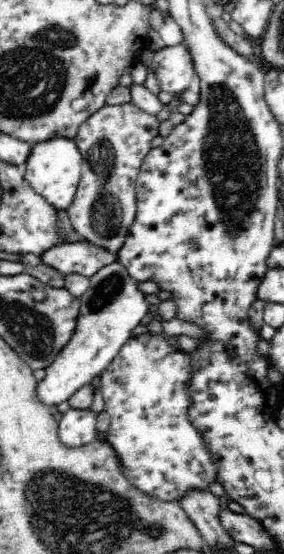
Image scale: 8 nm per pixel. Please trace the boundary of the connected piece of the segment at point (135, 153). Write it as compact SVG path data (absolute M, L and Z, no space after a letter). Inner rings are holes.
M132 101L103 105L97 112L91 113L89 119L80 125L73 140L82 153L81 179L76 197L66 212L73 230L82 239L104 246L114 253L122 247L123 239L127 236L137 212L137 175L146 154L152 148L150 141L159 134L159 126L160 122L157 121L155 115L146 113Z

